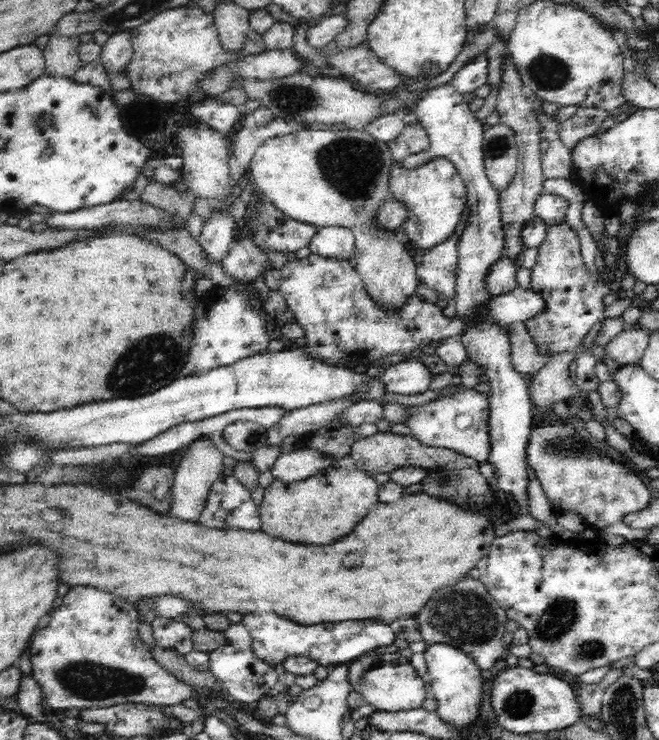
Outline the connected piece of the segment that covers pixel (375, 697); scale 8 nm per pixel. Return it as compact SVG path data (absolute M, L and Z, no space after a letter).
M370 652L358 658L349 666L350 683L352 690L360 693L366 704L372 704L382 713L398 713L400 711L420 708L426 698L424 684L427 679L418 676L411 666L411 659L396 653Z

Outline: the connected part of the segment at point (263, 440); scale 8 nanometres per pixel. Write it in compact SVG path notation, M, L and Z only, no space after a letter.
M240 420L224 428L223 439L234 450L253 452L267 444L267 430L260 423Z

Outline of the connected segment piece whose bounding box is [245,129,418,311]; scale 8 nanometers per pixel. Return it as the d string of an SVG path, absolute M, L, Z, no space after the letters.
M300 129L290 134L276 135L274 138L268 138L266 142L263 142L256 148L251 160L247 166L247 174L255 191L262 192L264 198L268 202L272 203L278 210L281 210L286 216L298 220L298 222L307 222L314 226L344 226L352 230L355 236L355 257L357 263L355 269L359 272L360 278L364 281L368 296L372 297L372 300L376 301L376 305L380 306L380 309L387 311L388 309L399 309L406 304L406 301L415 293L418 286L418 275L416 272L416 262L412 258L413 251L407 246L394 239L395 229L378 229L374 218L378 214L379 206L382 206L384 202L389 200L389 171L392 170L392 151L388 149L388 143L375 139L372 135L366 133L365 129L345 129L345 130L310 130Z

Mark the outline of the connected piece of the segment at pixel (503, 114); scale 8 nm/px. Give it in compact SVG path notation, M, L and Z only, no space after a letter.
M506 51L506 54L503 56L504 62L501 66L502 74L502 83L500 85L500 92L498 92L498 99L496 102L496 112L500 115L499 124L504 124L510 128L515 133L515 141L517 142L517 171L515 178L512 180L512 183L503 191L499 193L499 201L501 208L501 217L504 225L504 234L505 234L505 244L504 244L504 256L512 259L512 263L516 268L517 266L517 256L520 253L523 253L525 246L522 244L521 232L526 224L526 221L530 220L534 216L534 207L535 202L538 200L538 196L544 192L543 184L545 182L545 176L542 175L541 167L541 158L542 152L540 151L540 126L537 118L537 114L533 111L532 106L528 103L528 96L526 93L526 88L521 82L520 74L517 73L516 66L513 66L512 58L509 57L509 52Z

